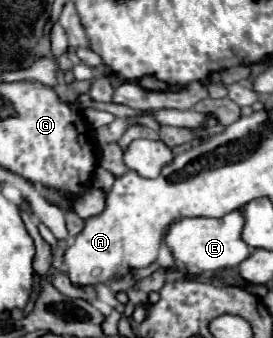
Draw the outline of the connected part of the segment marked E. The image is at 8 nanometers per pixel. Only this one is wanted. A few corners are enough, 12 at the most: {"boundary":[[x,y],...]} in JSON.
{"boundary":[[240,209],[180,219],[164,243],[178,265],[236,267],[250,257]]}

